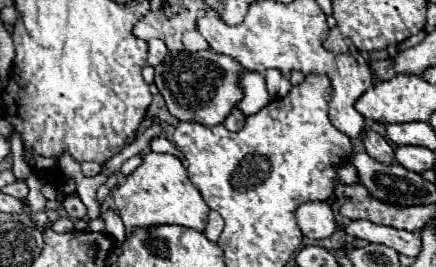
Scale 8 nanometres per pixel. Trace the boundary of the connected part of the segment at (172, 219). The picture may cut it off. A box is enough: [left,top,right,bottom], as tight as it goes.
[112,154,208,236]

